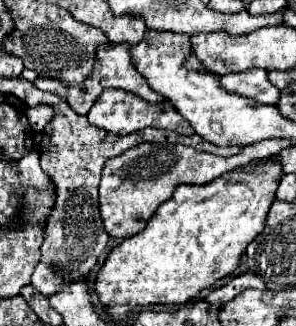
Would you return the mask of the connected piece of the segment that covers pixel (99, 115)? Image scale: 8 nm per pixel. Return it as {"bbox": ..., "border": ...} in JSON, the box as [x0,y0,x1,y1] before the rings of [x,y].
{"bbox":[87,90,193,136],"border":[[[105,90],[99,100],[93,104],[93,108],[87,114],[89,122],[97,128],[103,128],[107,132],[113,134],[131,134],[143,128],[163,128],[163,130],[173,130],[177,134],[183,136],[193,136],[193,126],[173,108],[173,106],[163,106],[163,104],[149,104],[137,96],[131,96],[129,92],[121,92],[121,90]]]}

